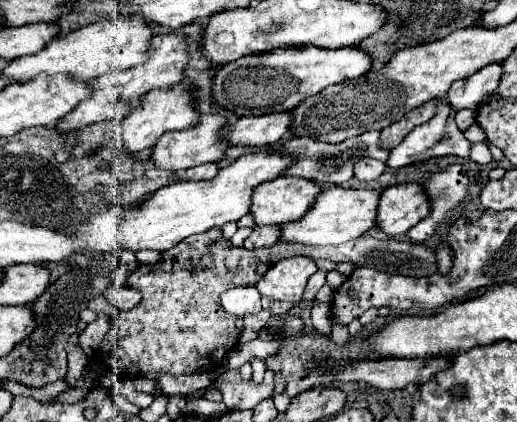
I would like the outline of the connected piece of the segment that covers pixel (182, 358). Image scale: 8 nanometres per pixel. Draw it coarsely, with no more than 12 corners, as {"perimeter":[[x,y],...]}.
{"perimeter":[[219,227],[127,283],[97,353],[131,379],[211,373],[239,341],[229,287],[295,255],[365,265],[341,245],[235,247]]}

